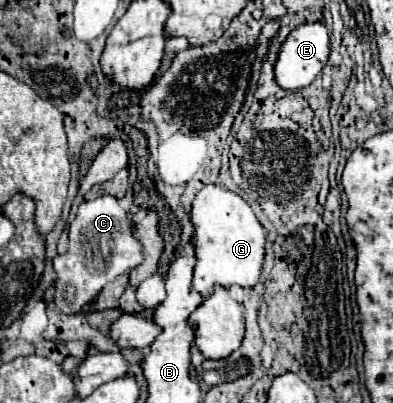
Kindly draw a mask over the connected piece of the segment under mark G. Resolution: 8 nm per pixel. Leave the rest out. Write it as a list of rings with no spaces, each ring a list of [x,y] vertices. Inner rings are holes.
[[[208,184],[192,202],[192,224],[196,238],[196,268],[194,268],[194,290],[202,296],[210,296],[214,286],[256,286],[262,276],[266,228],[258,222],[250,204],[230,192],[226,186]]]

